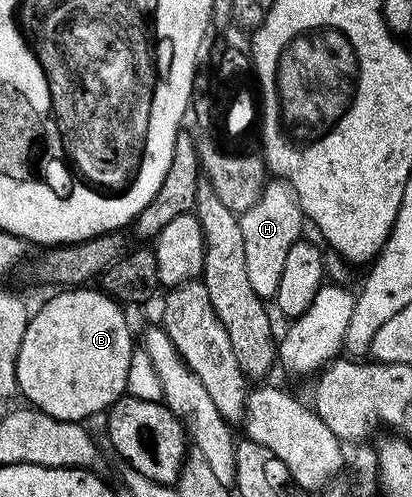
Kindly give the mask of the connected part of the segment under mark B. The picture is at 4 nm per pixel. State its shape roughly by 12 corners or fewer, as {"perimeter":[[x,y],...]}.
{"perimeter":[[62,289],[16,361],[29,406],[101,416],[127,394],[134,339],[105,291]]}

